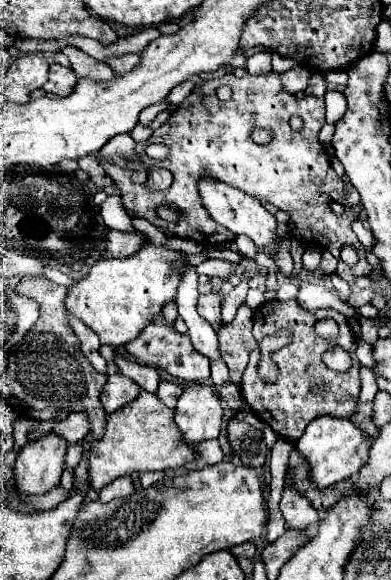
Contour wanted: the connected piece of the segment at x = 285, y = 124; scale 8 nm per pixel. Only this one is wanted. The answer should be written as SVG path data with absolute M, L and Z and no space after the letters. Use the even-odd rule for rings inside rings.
M228 69L224 77L212 79L212 81L206 81L206 83L194 87L194 91L172 113L172 117L168 119L168 123L164 123L162 127L158 127L148 141L136 143L136 153L138 153L140 161L144 161L144 167L136 169L136 171L120 169L120 167L114 169L114 185L118 187L120 197L122 197L122 205L124 205L126 213L130 217L148 219L152 225L156 225L160 229L166 229L172 235L180 237L180 239L192 239L192 241L196 241L200 245L210 245L210 243L216 245L216 243L220 243L220 225L214 223L212 217L208 217L206 209L202 209L202 203L198 201L198 177L202 177L202 173L210 173L212 177L218 177L220 181L226 181L228 185L236 185L244 193L250 193L250 195L254 195L258 199L268 199L274 207L288 211L291 217L292 215L294 216L294 224L288 224L289 229L306 249L308 247L320 247L320 249L330 251L334 257L340 257L342 245L348 243L348 245L356 247L356 251L360 255L366 255L364 247L360 245L358 237L352 231L352 221L356 217L352 215L352 209L346 203L344 181L332 169L330 157L326 155L324 147L318 141L318 131L322 129L324 123L326 123L324 121L324 99L318 99L314 95L296 97L296 95L286 93L282 89L280 73L272 71L268 75L258 75L258 77L248 75L244 79L238 79ZM220 85L232 87L232 99L230 101L220 101L216 97L214 91ZM292 115L298 115L304 121L304 125L302 125L300 131L292 131L292 127L290 127L290 117ZM254 127L266 127L266 129L270 129L272 135L274 135L272 143L268 143L268 145L256 145L252 141L252 129ZM150 143L162 143L162 145L166 145L170 149L170 157L166 161L154 161L154 165L150 165L150 167L164 167L164 169L168 169L172 173L174 181L172 181L170 189L166 189L166 191L148 191L146 185L144 185L144 181L146 181L146 167L148 167L146 163L152 161L152 159L146 159L144 147L150 145ZM334 201L344 205L344 209L346 209L344 215L334 215L332 213L330 203L334 203ZM166 203L172 203L172 205L176 205L182 211L182 219L180 221L168 223L168 221L156 217L156 209L160 205L166 205Z

